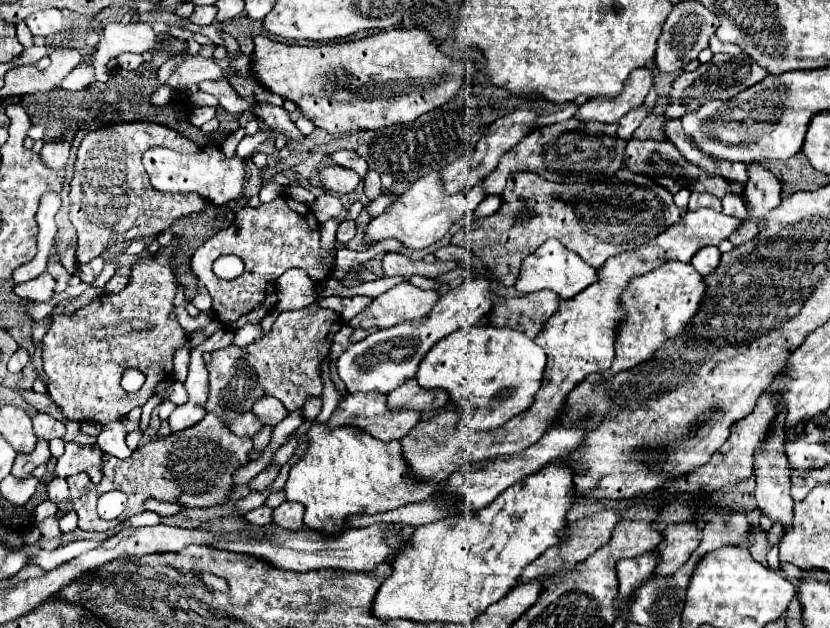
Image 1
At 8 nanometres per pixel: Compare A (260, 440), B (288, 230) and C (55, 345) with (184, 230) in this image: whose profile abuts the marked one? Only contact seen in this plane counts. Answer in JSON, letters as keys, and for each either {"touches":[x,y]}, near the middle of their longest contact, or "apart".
{"A":"apart","B":{"touches":[195,251]},"C":{"touches":[170,258]}}

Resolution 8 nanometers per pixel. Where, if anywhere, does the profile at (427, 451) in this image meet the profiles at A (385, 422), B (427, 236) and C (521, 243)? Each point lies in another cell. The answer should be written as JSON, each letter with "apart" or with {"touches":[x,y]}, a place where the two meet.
{"A":{"touches":[409,431]},"B":"apart","C":{"touches":[643,243]}}

